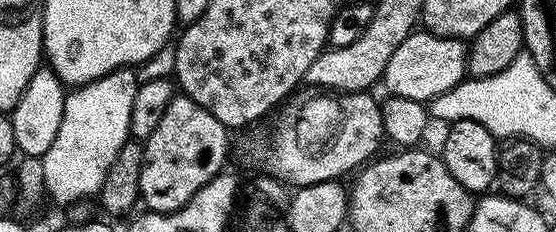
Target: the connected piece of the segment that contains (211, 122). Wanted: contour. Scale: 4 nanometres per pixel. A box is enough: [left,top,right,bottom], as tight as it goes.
[139,93,230,214]

